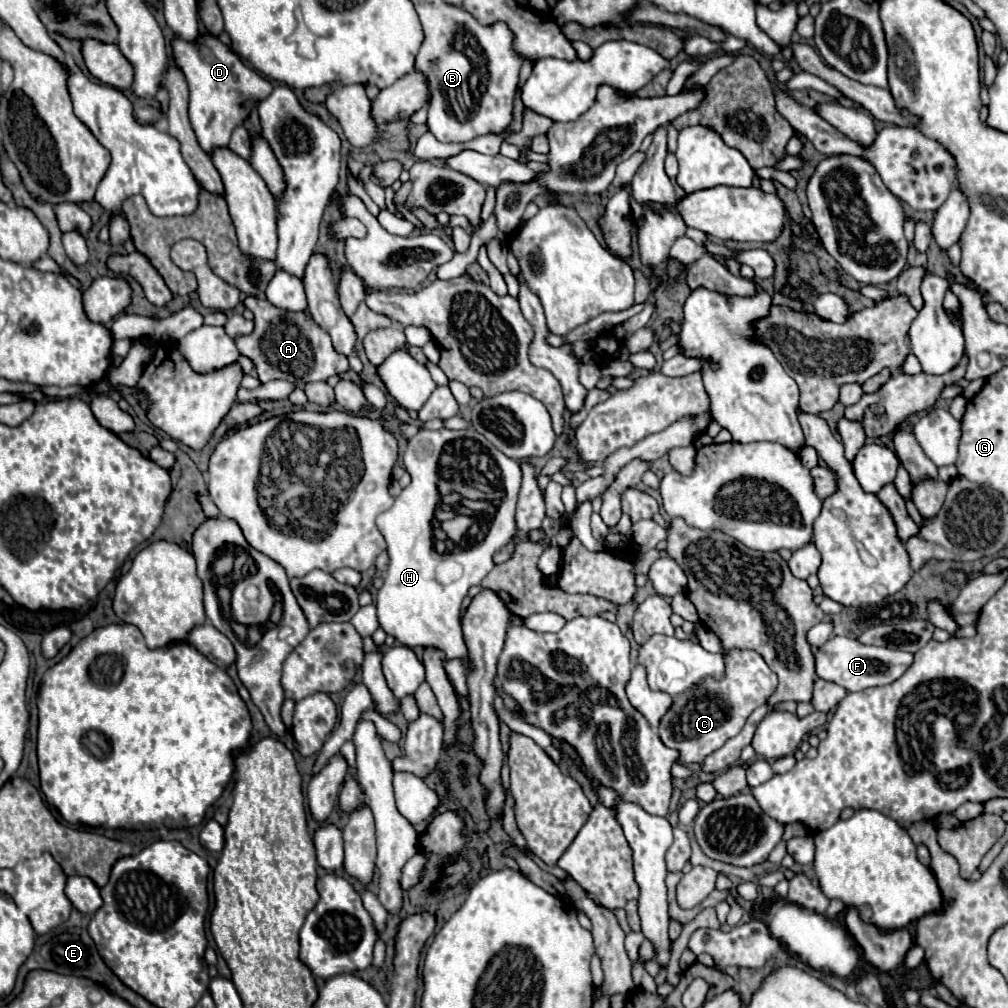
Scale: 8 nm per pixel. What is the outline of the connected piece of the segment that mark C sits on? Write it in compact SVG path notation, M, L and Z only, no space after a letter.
M732 648L724 650L722 656L726 664L724 676L720 680L708 676L686 692L678 694L670 710L660 720L660 740L664 742L664 746L678 750L680 764L702 762L708 754L718 750L728 738L736 736L742 730L748 714L766 704L772 690L776 690L778 678L756 650Z

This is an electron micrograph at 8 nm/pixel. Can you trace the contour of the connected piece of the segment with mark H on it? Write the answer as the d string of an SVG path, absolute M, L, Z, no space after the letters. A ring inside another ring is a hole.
M420 430L412 440L408 440L408 448L404 452L404 468L412 476L410 486L406 486L400 496L396 496L394 506L382 512L376 520L382 536L388 542L390 566L384 578L384 586L378 590L378 622L386 634L400 640L404 646L414 648L436 648L444 652L446 660L462 660L466 666L466 674L472 672L472 660L468 656L468 646L464 642L462 624L460 624L460 608L462 600L468 596L472 586L478 586L482 578L496 566L494 556L508 546L516 536L516 498L522 484L522 472L514 458L502 454L492 442L480 436L476 430L456 432L456 430ZM450 440L476 440L480 442L488 454L490 462L496 464L492 474L492 502L496 506L496 514L488 528L488 534L470 548L438 554L432 542L432 518L436 504L440 502L440 492L436 482L438 476L438 460L440 454Z

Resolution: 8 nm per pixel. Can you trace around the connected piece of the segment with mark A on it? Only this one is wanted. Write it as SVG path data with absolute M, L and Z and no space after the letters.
M246 296L244 306L254 312L256 326L254 332L236 336L234 342L240 354L246 354L254 360L258 380L262 384L270 380L288 380L292 384L304 386L308 382L326 380L332 374L348 370L348 358L334 348L330 334L320 328L308 312L286 312L256 296Z

